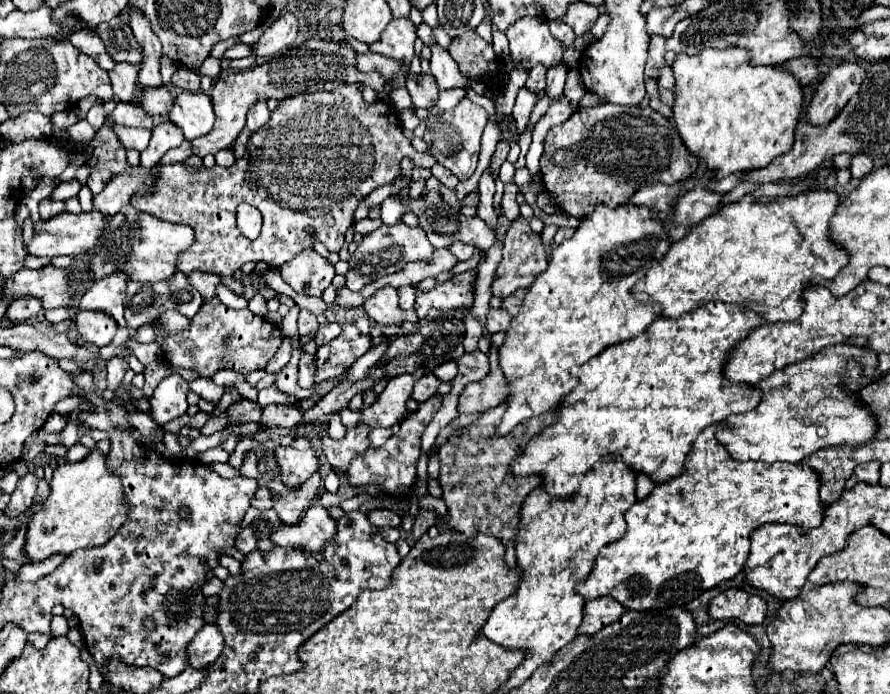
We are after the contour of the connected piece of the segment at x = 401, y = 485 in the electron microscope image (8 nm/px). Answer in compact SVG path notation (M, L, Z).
M438 394L428 398L428 402L421 403L416 412L408 414L400 423L400 432L396 436L390 436L384 446L368 448L364 456L358 456L352 462L352 466L346 472L346 480L356 488L376 482L384 494L408 496L416 482L416 462L418 462L418 456L422 454L422 434L427 424L434 418L434 414L440 410L440 406L442 406L442 396Z

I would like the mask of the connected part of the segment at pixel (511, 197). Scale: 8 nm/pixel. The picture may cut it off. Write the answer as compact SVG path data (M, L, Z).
M506 184L506 190L504 190L504 198L502 198L502 212L504 216L514 222L520 212L518 212L518 202L516 202L516 194L518 194L518 188L514 184Z

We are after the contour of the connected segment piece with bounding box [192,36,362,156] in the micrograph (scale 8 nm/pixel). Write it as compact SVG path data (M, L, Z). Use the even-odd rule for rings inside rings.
M312 36L306 42L302 42L300 46L288 48L284 54L272 58L266 64L214 80L210 98L214 104L216 124L214 124L212 132L208 132L206 136L192 140L192 152L198 156L206 156L206 154L216 154L222 148L230 148L246 124L248 110L256 102L264 102L270 98L284 100L294 94L320 92L320 90L330 92L344 84L358 84L362 80L362 74L356 68L356 58L358 58L358 54L352 46L348 46L340 40L326 40L320 36Z

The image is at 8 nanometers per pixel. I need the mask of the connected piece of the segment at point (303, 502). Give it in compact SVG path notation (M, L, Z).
M314 472L308 482L304 482L300 488L288 488L280 480L268 482L268 488L272 492L274 510L280 516L280 520L288 526L296 524L304 510L308 510L310 502L314 500L318 488L320 488L320 472Z

